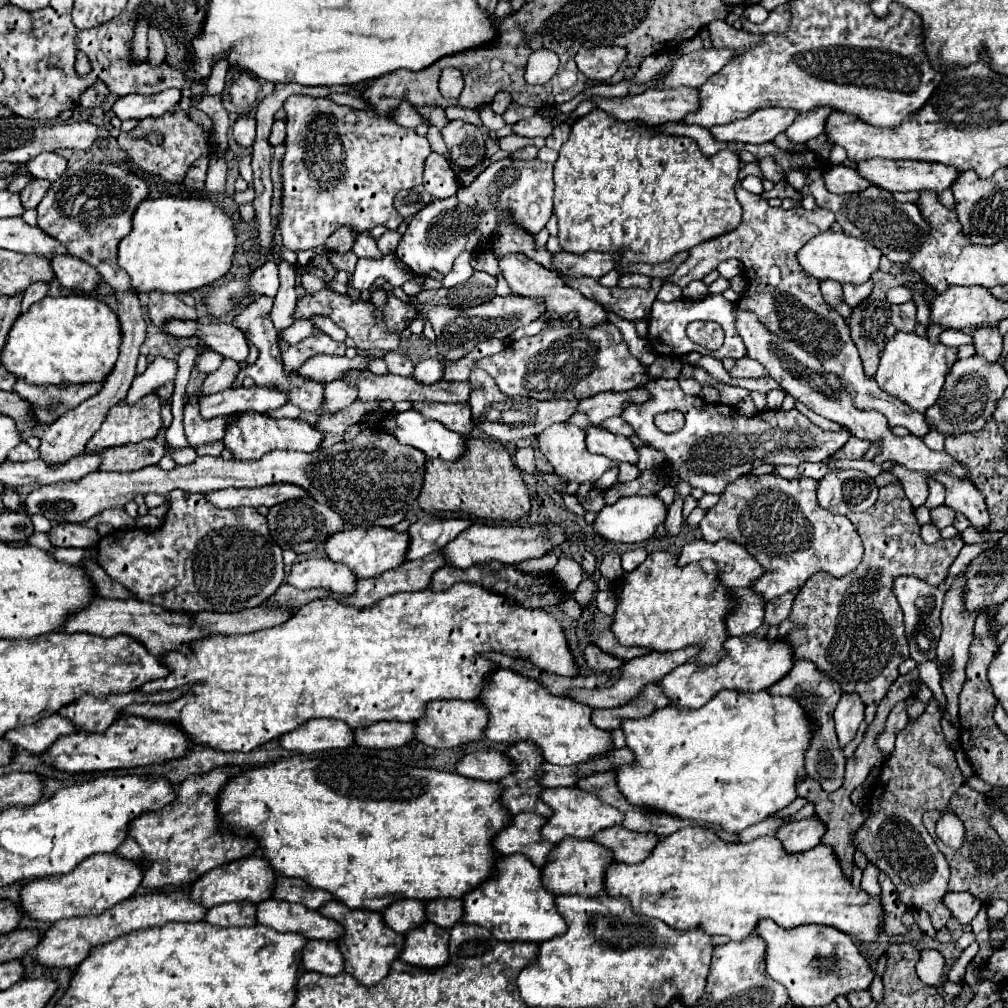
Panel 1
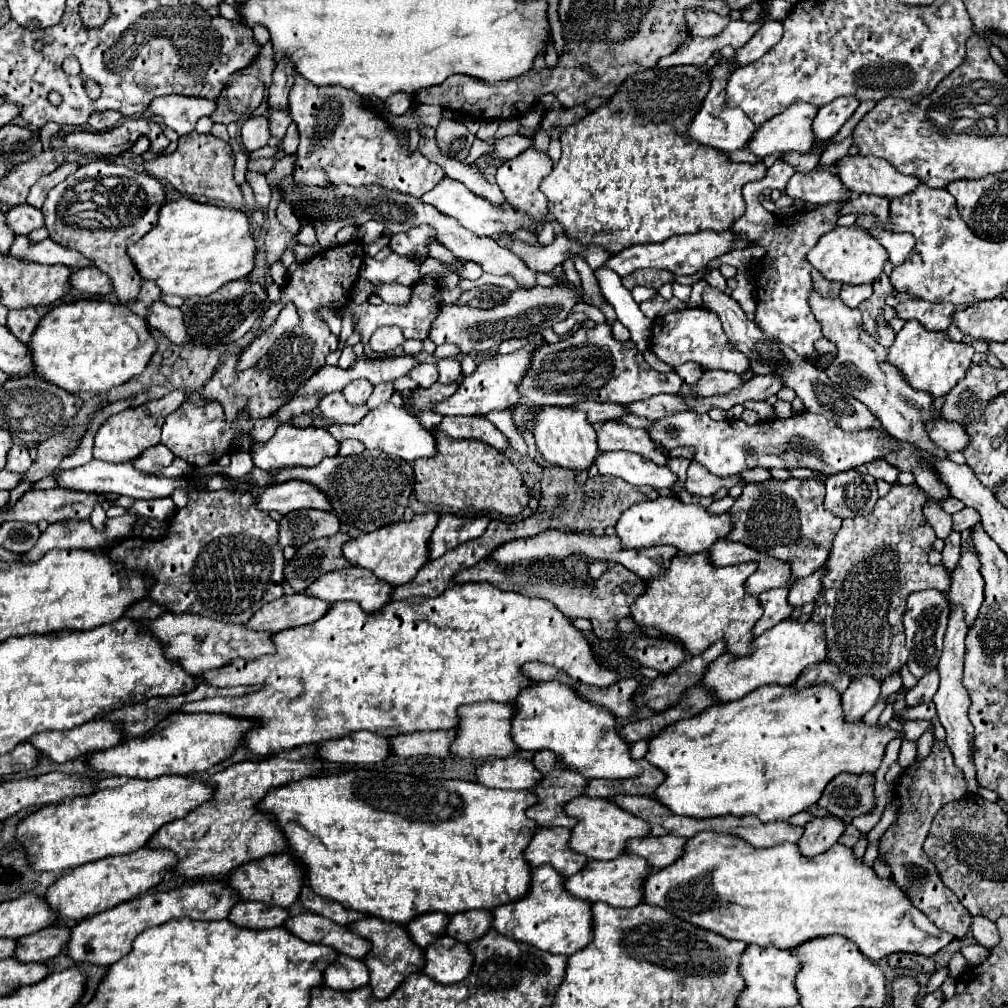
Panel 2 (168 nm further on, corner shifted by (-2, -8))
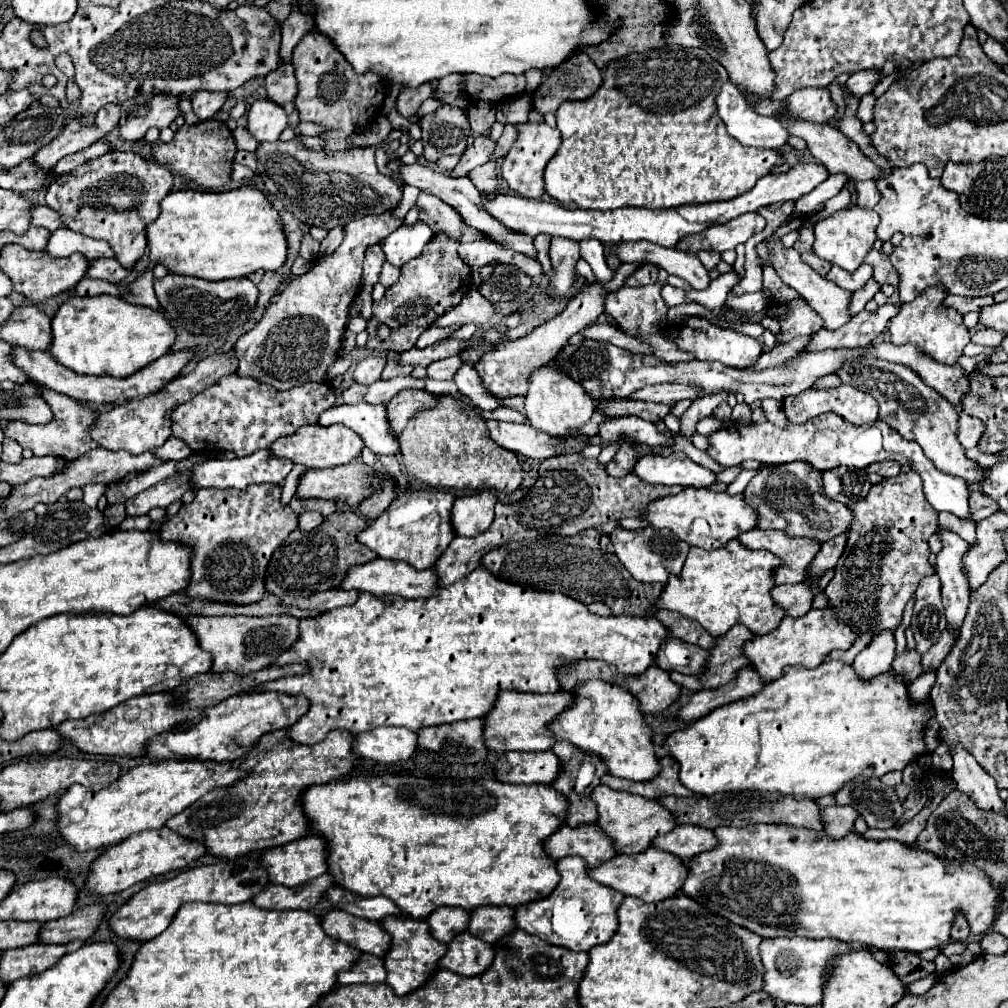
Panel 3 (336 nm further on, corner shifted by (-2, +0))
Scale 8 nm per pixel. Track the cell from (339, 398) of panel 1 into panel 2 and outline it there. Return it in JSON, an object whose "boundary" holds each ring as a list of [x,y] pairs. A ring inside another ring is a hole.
{"boundary":[[[352,380],[346,388],[344,388],[344,396],[350,404],[362,404],[368,400],[368,396],[372,394],[374,386],[368,380]]]}

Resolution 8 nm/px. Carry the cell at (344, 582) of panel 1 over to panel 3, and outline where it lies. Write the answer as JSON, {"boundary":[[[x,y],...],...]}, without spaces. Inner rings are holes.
{"boundary":[[[374,558],[372,562],[360,564],[350,568],[346,574],[346,580],[338,586],[342,590],[360,590],[360,592],[370,592],[372,596],[384,598],[384,596],[402,596],[402,598],[428,598],[436,590],[436,574],[432,568],[428,570],[414,570],[410,564],[404,562],[394,562],[394,560],[384,560],[384,558]]]}

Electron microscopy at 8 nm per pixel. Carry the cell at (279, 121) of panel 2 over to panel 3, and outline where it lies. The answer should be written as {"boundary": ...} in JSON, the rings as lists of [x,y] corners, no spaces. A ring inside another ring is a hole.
{"boundary":[[[280,64],[274,72],[264,78],[264,82],[268,98],[280,106],[290,108],[296,96],[296,76],[292,64]]]}

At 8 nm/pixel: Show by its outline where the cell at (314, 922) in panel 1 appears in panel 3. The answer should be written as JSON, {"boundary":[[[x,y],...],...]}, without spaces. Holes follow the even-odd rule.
{"boundary":[[[330,910],[320,916],[324,932],[336,940],[352,944],[352,948],[382,958],[390,948],[390,934],[372,920],[350,916],[342,910]]]}

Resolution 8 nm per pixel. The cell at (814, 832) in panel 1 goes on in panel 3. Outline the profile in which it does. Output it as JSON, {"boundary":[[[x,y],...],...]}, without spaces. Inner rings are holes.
{"boundary":[[[828,806],[822,810],[822,824],[824,832],[830,838],[842,838],[854,828],[854,820],[858,812],[850,806]]]}

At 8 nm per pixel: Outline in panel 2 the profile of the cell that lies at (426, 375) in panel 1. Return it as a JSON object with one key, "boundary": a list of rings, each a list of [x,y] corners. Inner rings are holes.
{"boundary":[[[442,358],[442,360],[438,360],[438,374],[440,374],[438,382],[442,382],[442,384],[452,384],[452,382],[460,380],[460,376],[462,376],[462,366],[460,366],[458,360]]]}

